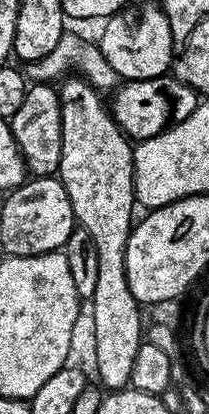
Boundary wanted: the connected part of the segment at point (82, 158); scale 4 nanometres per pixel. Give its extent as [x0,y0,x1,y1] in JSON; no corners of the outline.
[58,74,142,390]

